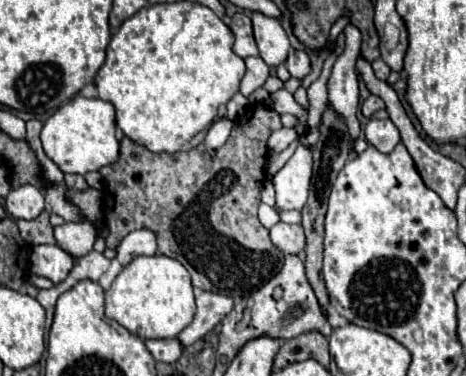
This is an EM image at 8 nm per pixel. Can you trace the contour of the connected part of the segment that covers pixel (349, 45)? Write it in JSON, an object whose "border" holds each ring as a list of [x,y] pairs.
{"border":[[[352,24],[344,28],[346,48],[338,56],[327,83],[329,102],[338,114],[346,120],[348,134],[353,143],[360,136],[360,122],[356,118],[358,110],[358,74],[356,74],[356,58],[360,54],[362,36],[360,30]]]}

